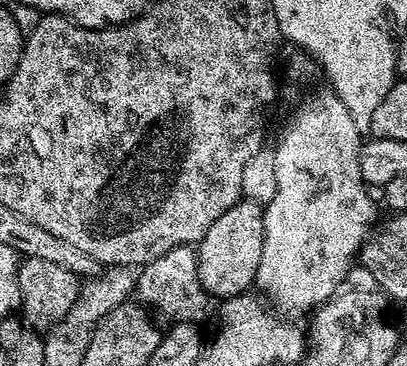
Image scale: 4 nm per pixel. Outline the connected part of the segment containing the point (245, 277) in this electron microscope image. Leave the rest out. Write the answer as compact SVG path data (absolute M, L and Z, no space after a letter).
M242 200L227 208L227 212L223 212L223 216L219 216L219 220L207 228L196 247L199 280L206 294L224 300L246 293L256 283L259 256L263 252L264 219L262 203Z

